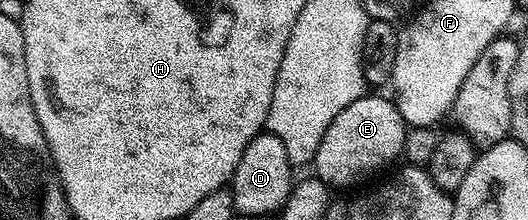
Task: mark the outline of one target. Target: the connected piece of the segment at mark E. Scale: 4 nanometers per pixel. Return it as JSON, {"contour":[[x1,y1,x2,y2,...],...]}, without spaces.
{"contour":[[364,94,346,106,328,126,312,161,312,170,327,187,348,186,370,175,378,166,399,159,408,125,393,99]]}

